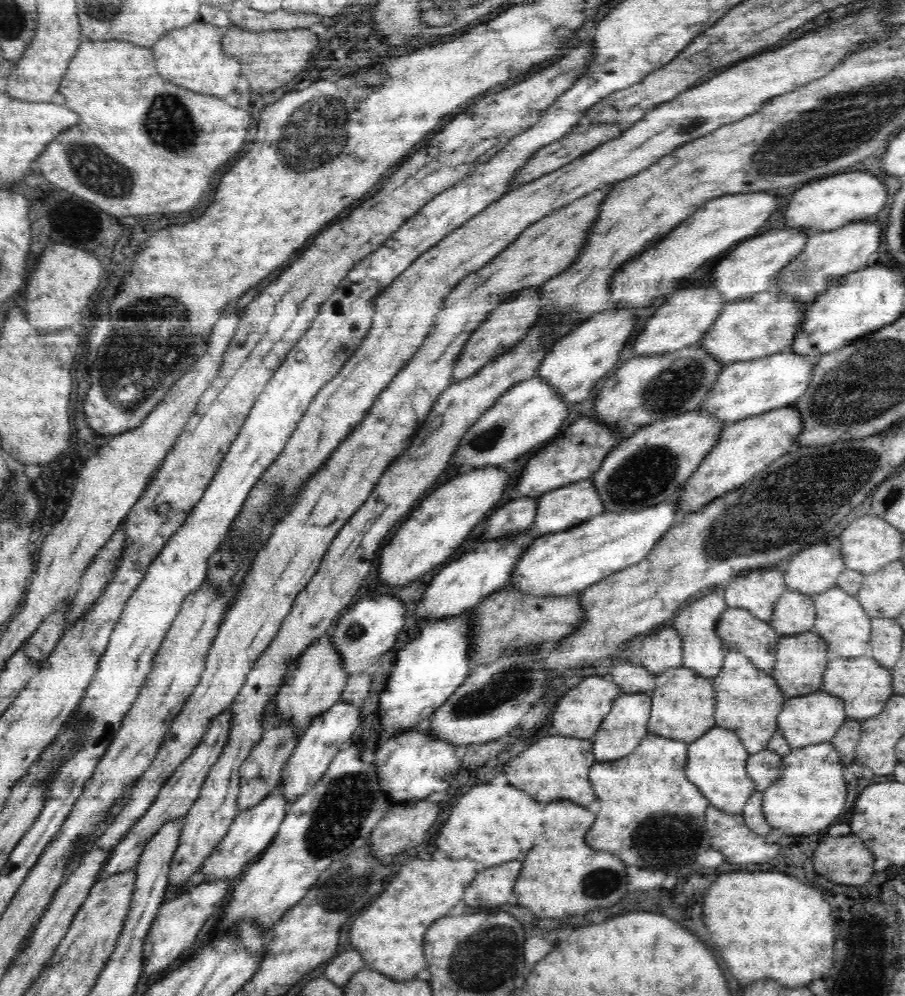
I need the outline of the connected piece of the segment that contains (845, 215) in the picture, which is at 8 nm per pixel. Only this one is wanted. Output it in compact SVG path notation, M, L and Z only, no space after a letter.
M848 172L810 182L792 196L786 208L782 208L786 214L786 226L806 230L804 233L810 235L842 228L858 218L878 214L888 202L888 188L882 180L884 178L878 178L872 172Z

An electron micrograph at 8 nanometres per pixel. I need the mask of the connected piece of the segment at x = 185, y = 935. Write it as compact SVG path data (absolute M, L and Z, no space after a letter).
M228 879L202 881L199 885L184 890L178 897L165 901L160 906L160 910L144 942L142 978L148 976L148 974L154 974L158 970L168 968L186 948L190 948L194 944L194 940L198 938L202 926L212 916L216 906L230 894L230 884L228 882Z

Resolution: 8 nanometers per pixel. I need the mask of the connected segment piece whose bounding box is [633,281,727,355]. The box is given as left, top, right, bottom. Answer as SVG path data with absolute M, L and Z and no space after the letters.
M705 281L695 283L693 287L670 293L664 306L659 306L635 339L635 355L666 354L700 343L704 334L717 322L727 302L718 291L706 286Z

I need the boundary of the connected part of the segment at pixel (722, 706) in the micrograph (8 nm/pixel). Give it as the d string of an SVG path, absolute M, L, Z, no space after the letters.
M727 650L720 674L711 680L716 691L717 726L734 731L750 755L768 749L770 738L778 731L778 716L786 700L776 679L754 666L741 652Z

